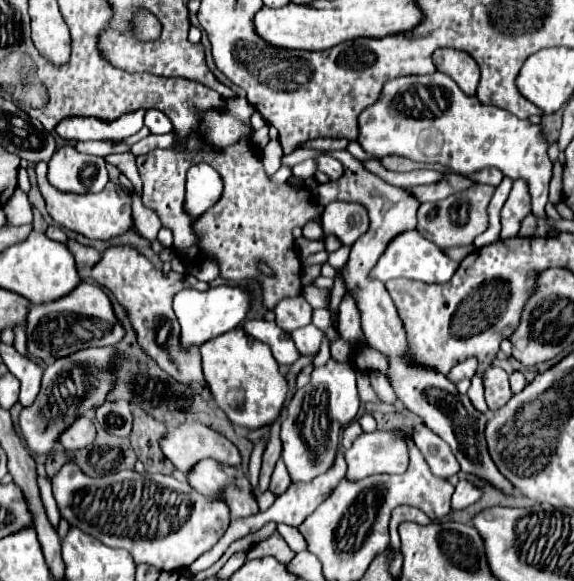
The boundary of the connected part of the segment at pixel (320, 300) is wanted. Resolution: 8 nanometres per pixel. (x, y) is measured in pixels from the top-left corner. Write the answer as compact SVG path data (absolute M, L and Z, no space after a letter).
M306 286L302 290L302 294L306 294L304 298L312 304L312 308L326 308L328 306L328 300L330 300L328 290L322 290L322 288L316 288L316 286Z

